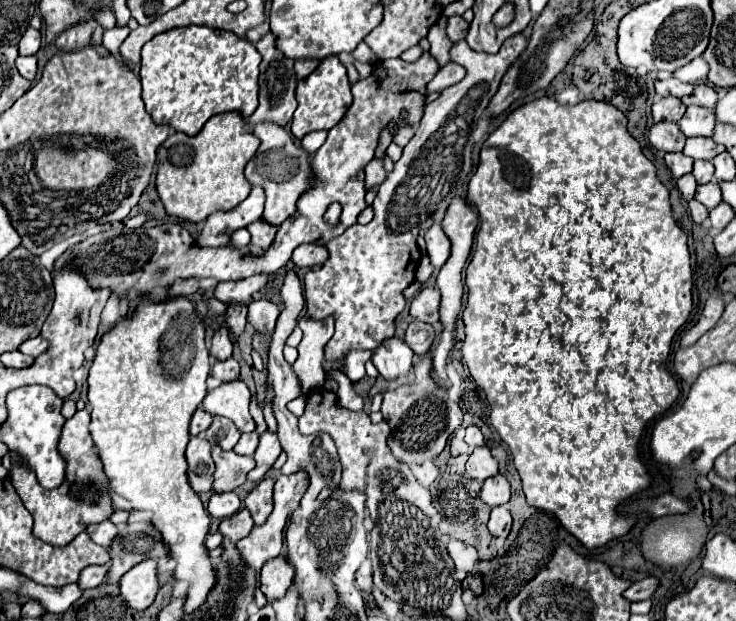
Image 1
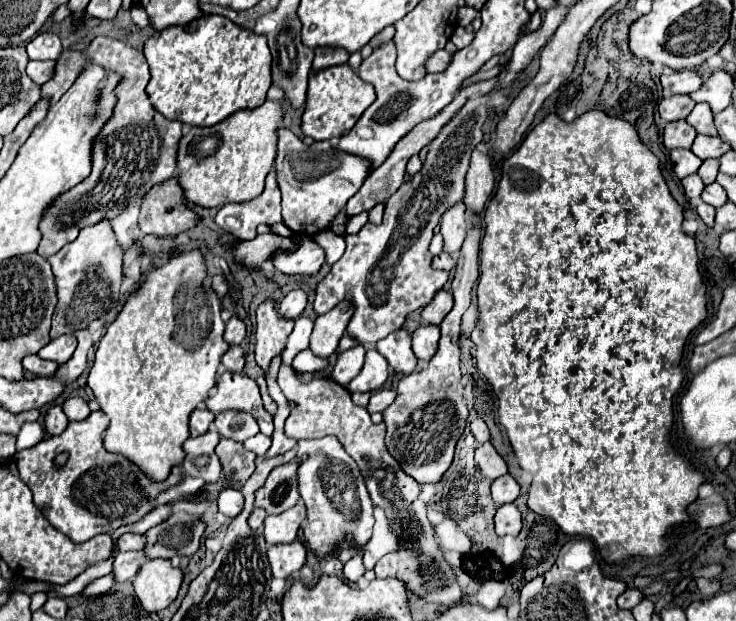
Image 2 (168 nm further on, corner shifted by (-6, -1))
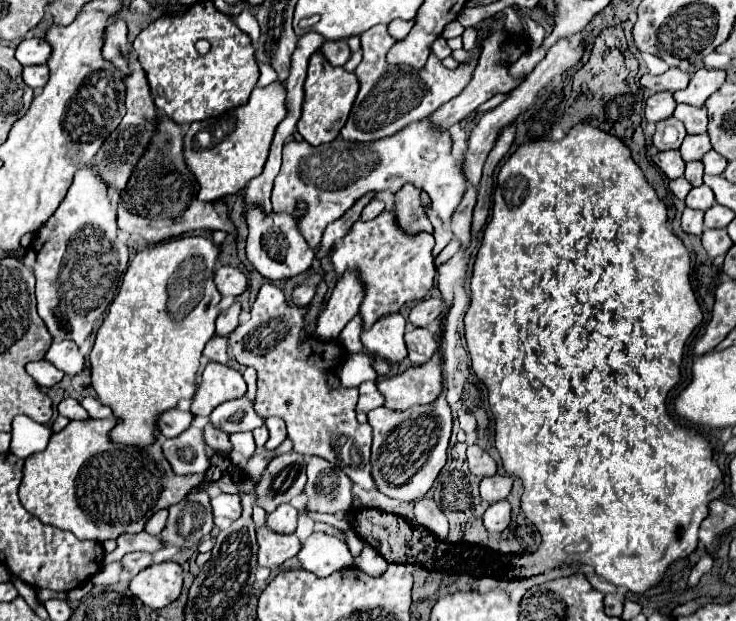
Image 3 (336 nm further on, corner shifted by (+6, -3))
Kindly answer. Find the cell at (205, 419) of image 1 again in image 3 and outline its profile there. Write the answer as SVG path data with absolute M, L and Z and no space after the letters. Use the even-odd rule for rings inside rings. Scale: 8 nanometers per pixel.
M174 408L174 410L168 410L166 414L160 416L158 428L160 428L162 436L166 436L166 438L176 438L176 436L180 436L184 430L188 430L188 426L192 424L192 420L194 420L194 416L192 416L190 410L182 412L182 410Z

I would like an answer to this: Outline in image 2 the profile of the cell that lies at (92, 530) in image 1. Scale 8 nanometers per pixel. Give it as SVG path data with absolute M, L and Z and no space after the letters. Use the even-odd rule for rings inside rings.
M130 532L130 534L124 534L120 538L120 550L122 552L126 552L126 550L144 550L144 546L146 546L146 536L144 534Z

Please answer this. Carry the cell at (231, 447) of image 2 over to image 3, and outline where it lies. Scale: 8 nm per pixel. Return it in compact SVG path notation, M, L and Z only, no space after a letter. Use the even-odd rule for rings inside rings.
M206 426L204 428L204 440L208 444L208 448L214 452L214 454L230 454L232 452L232 444L230 444L230 436L214 426Z

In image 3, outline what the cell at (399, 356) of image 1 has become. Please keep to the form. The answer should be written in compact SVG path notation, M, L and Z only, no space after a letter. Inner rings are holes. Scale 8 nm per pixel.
M388 314L380 318L370 330L362 332L362 344L366 350L376 352L390 364L398 364L406 358L404 344L404 328L406 320L402 314Z

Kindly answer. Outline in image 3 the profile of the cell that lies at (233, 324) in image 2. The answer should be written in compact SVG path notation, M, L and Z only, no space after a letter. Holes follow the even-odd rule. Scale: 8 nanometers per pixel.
M232 304L228 310L220 312L220 316L216 318L216 334L230 336L232 330L238 326L238 314L240 314L240 304Z

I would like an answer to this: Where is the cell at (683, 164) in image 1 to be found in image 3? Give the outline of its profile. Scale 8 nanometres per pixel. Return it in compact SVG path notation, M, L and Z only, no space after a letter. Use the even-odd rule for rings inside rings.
M666 150L666 152L658 152L654 158L654 164L670 178L680 178L684 174L684 168L686 168L686 162L682 160L680 156L680 150Z

